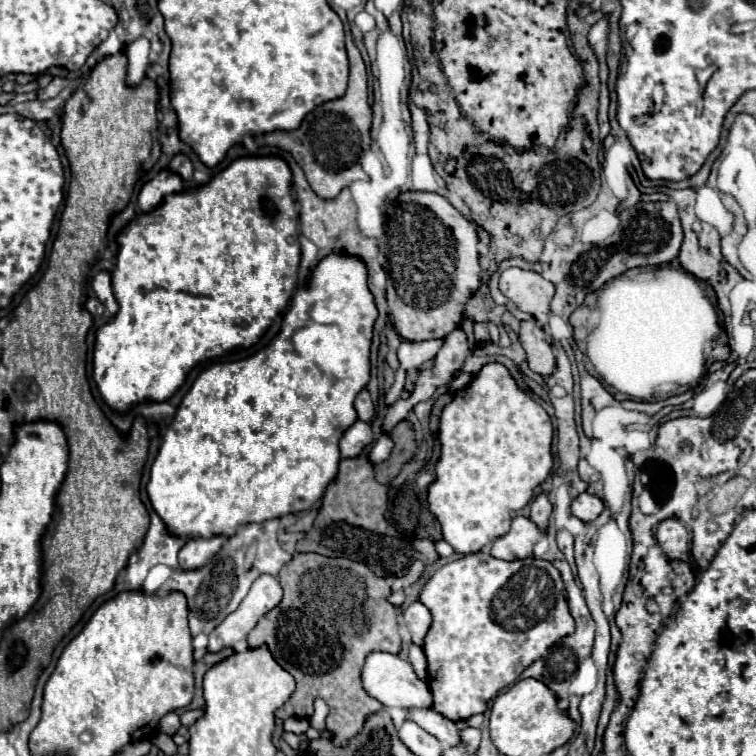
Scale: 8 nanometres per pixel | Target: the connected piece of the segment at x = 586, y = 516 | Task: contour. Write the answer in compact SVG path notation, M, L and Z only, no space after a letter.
M581 493L579 497L573 499L573 505L571 505L571 513L585 523L597 519L603 509L605 509L603 501L597 495L591 495L591 493Z

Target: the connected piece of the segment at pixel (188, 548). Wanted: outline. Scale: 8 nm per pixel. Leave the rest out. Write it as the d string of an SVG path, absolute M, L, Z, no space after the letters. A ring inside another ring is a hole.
M221 537L187 541L185 547L179 551L179 569L203 569L203 565L207 565L207 561L211 561L211 557L219 553L221 545Z

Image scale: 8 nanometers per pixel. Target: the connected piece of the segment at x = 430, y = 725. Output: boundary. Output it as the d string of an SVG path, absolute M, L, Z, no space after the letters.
M409 707L409 709L405 709L403 713L405 713L405 719L415 721L415 723L421 725L425 731L429 731L433 737L441 739L445 745L457 745L457 743L461 743L457 723L445 719L441 713L435 713L431 707L429 707L429 709Z

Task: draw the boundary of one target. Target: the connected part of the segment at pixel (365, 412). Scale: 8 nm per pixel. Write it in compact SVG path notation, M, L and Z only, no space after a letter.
M363 389L363 391L355 397L355 405L353 405L353 407L355 407L357 417L359 417L361 421L371 421L373 413L375 413L375 407L373 407L373 401L371 401L367 389Z

